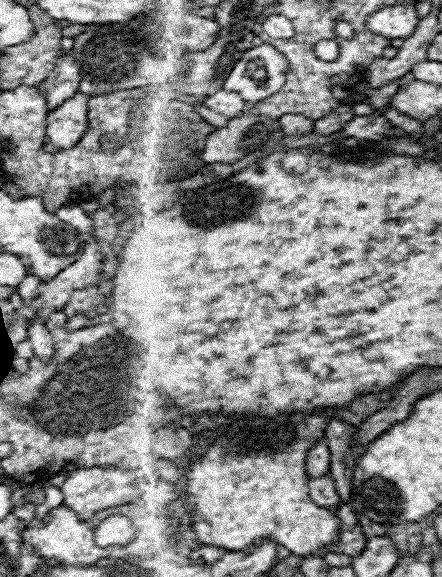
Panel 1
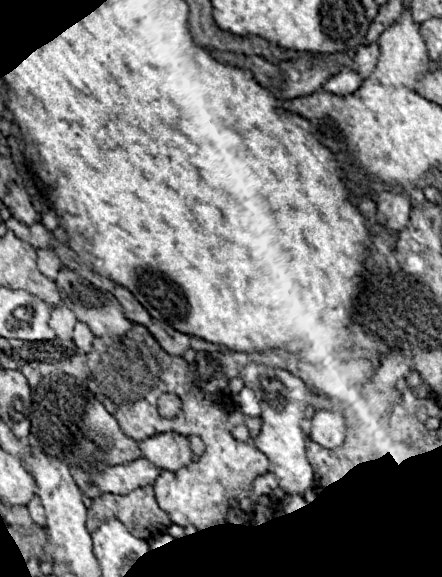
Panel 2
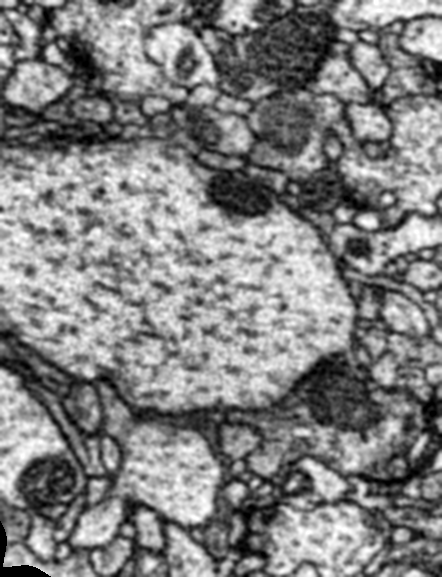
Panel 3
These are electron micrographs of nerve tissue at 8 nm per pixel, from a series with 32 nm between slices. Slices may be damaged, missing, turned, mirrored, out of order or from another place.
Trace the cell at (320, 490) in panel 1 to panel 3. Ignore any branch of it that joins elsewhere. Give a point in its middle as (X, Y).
(97, 487)

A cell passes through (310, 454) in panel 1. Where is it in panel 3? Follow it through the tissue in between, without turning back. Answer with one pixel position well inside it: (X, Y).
(112, 458)

